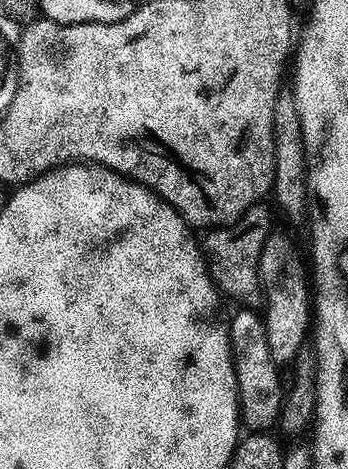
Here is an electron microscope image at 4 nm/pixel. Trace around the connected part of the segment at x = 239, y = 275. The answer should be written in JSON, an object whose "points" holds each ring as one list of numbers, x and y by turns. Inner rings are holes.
{"points":[[265,202,252,205,235,223,230,223,227,227,209,228,203,234,206,236,201,236,200,239,202,255,206,258,206,268,210,271,215,287,227,300,235,299,238,305,246,309,257,308,263,302,260,253,272,230,270,211,266,206]]}

